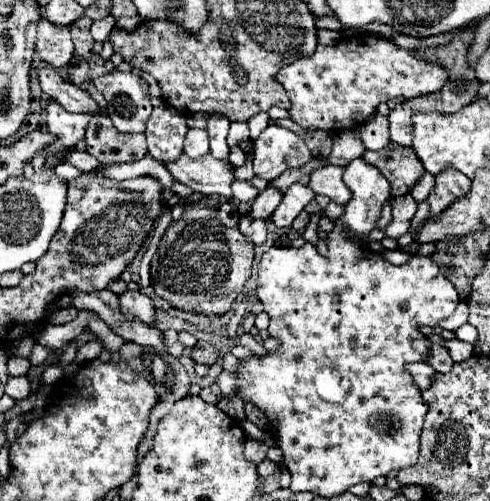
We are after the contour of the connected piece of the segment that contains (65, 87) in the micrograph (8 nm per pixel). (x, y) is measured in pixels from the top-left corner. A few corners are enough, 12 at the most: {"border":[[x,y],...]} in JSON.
{"border":[[40,70],[40,88],[68,112],[100,114],[86,90]]}

